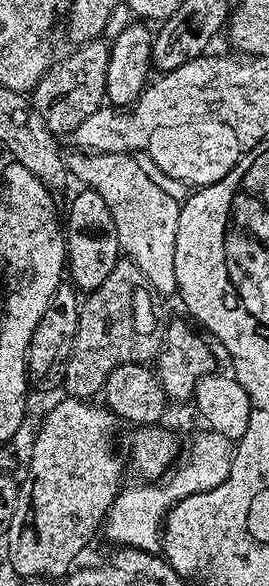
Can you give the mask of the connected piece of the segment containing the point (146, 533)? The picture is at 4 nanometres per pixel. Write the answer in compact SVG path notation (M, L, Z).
M206 429L194 439L186 463L179 462L172 473L167 474L157 485L138 485L119 490L110 514L106 516L104 535L115 539L115 544L135 547L141 551L157 552L162 546L162 524L170 508L179 499L208 489L216 489L228 477L232 462L232 443L220 433Z

